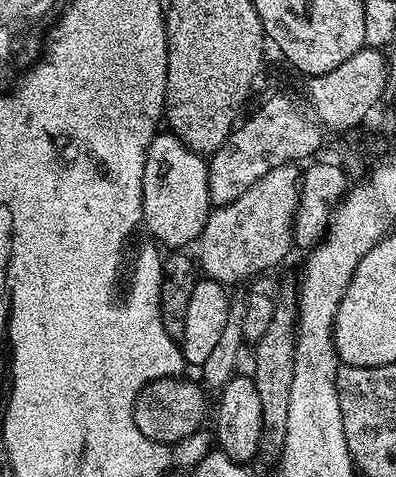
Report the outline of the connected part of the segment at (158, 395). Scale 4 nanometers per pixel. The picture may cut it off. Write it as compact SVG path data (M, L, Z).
M167 376L166 378L152 379L143 390L136 393L136 401L132 407L134 426L142 430L142 434L153 444L174 446L179 440L195 437L200 423L210 416L210 400L204 397L205 389L195 380L184 380Z

